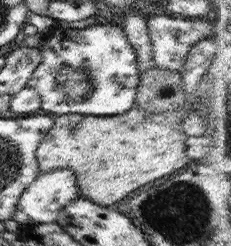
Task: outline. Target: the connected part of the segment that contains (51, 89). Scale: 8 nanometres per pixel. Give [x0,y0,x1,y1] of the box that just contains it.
[27,24,141,116]

